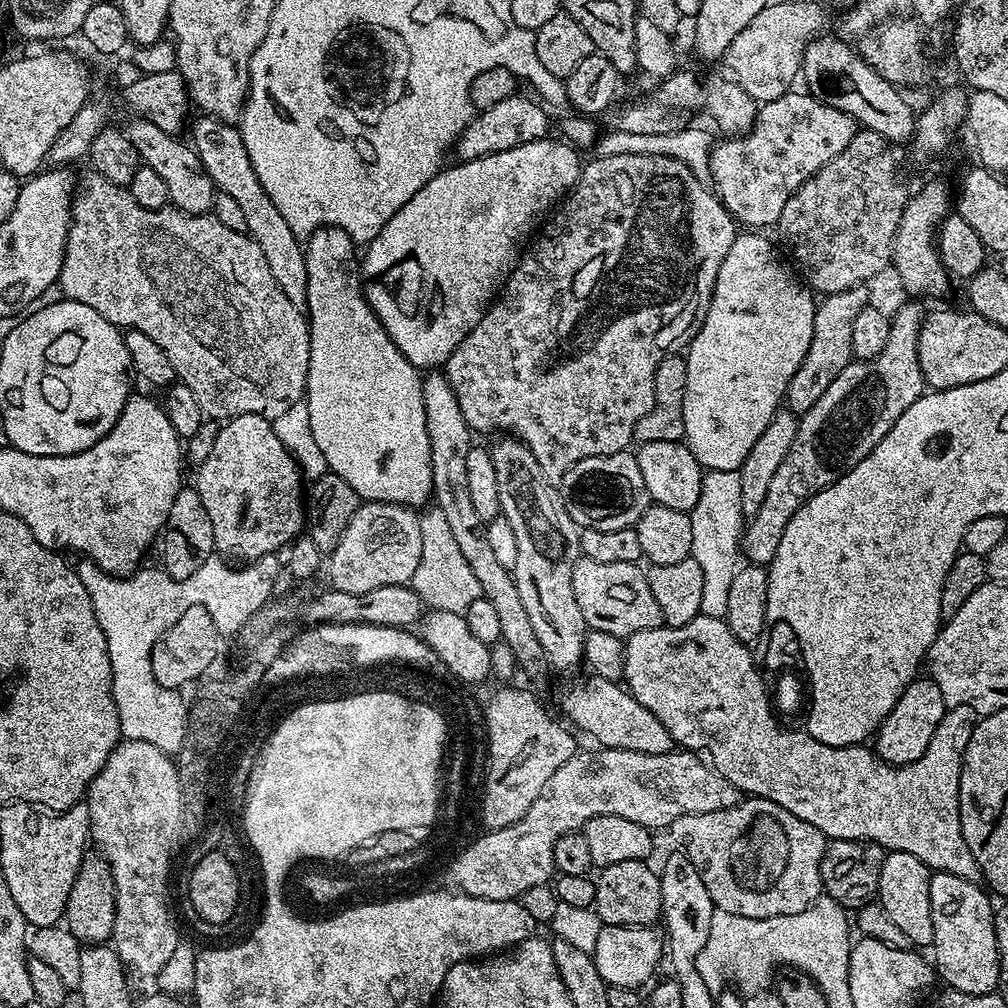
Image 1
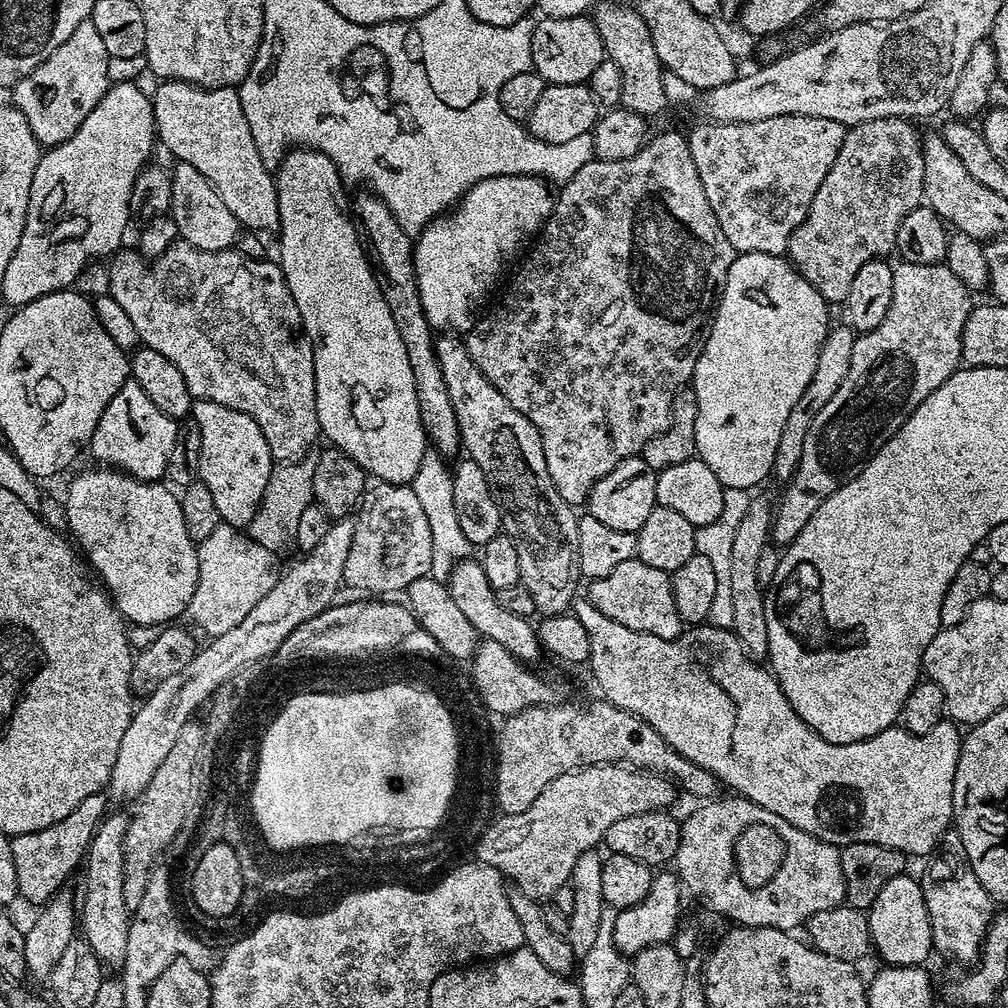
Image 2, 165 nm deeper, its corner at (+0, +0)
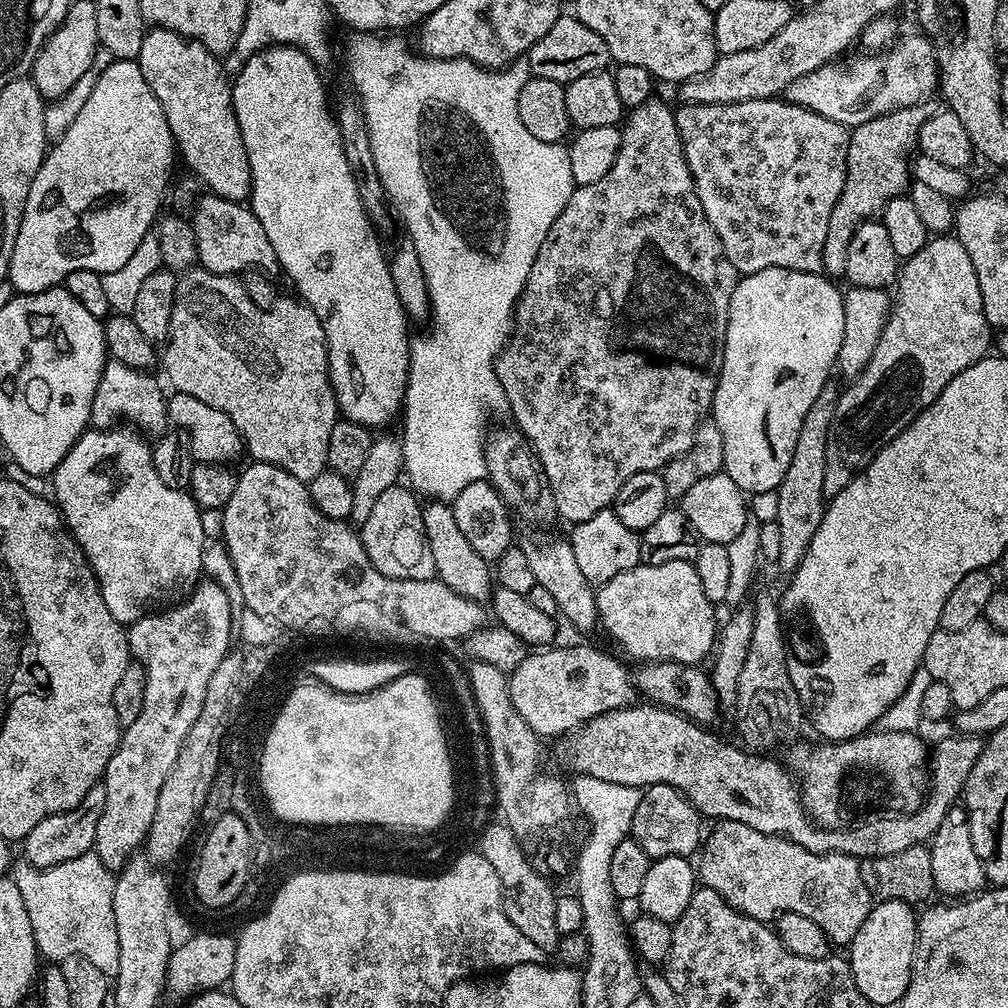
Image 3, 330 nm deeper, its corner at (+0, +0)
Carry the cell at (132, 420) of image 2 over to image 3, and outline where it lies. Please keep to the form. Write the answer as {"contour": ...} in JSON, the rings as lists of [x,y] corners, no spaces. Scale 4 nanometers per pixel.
{"contour":[[[113,358],[109,359],[102,370],[98,390],[94,390],[94,402],[90,410],[91,427],[110,428],[117,422],[127,422],[145,433],[159,433],[169,423],[168,401],[159,382],[147,375],[150,375],[147,371],[131,368]]]}

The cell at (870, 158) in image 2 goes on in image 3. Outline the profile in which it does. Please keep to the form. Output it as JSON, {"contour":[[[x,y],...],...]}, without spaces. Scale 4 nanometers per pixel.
{"contour":[[[921,102],[899,108],[851,129],[846,154],[846,182],[834,206],[834,214],[830,214],[830,226],[827,227],[826,242],[822,250],[823,271],[829,277],[843,277],[846,250],[858,226],[879,217],[887,204],[909,191],[910,161],[917,151],[922,126],[932,117],[934,108],[930,105],[931,103]]]}

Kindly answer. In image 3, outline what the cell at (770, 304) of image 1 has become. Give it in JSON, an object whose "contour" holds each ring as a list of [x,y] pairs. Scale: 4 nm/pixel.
{"contour":[[[767,268],[758,270],[749,276],[740,276],[736,282],[736,289],[730,298],[730,310],[728,311],[728,325],[726,326],[726,338],[724,339],[724,361],[718,370],[718,379],[714,398],[710,409],[710,418],[718,426],[722,434],[722,446],[724,447],[723,471],[742,489],[745,494],[752,492],[775,493],[779,488],[782,478],[786,478],[786,470],[790,467],[790,458],[794,458],[794,446],[798,446],[798,434],[802,431],[802,422],[806,422],[806,414],[810,406],[814,406],[814,398],[822,394],[824,385],[829,383],[828,376],[834,372],[836,355],[840,352],[842,338],[844,337],[844,292],[836,289],[833,281],[827,275],[815,272],[799,272],[789,268]]]}

